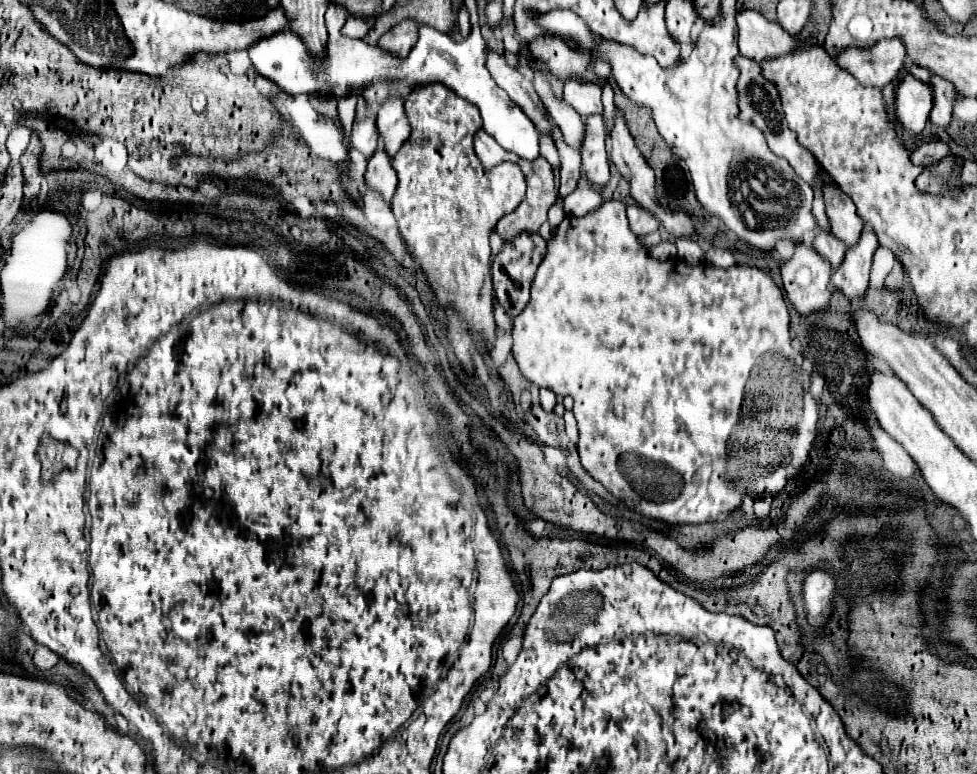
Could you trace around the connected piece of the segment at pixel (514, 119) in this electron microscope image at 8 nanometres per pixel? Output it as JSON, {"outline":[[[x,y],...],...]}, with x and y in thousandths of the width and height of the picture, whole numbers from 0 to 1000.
{"outline":[[[343,4],[337,6],[333,17],[333,30],[336,40],[335,66],[331,76],[322,76],[312,53],[300,43],[298,37],[290,37],[281,45],[269,48],[263,56],[259,56],[253,68],[261,87],[261,92],[275,105],[284,107],[286,115],[290,115],[296,123],[306,120],[335,120],[345,128],[355,128],[357,123],[386,107],[386,105],[404,105],[408,110],[415,110],[419,115],[427,110],[441,110],[451,107],[458,115],[462,115],[472,128],[484,133],[494,154],[494,169],[505,177],[515,193],[535,203],[535,205],[550,205],[552,203],[552,169],[544,159],[544,154],[503,105],[503,97],[498,94],[496,76],[498,76],[498,56],[492,48],[490,40],[490,22],[488,17],[484,25],[484,40],[474,53],[464,53],[460,45],[445,40],[443,35],[431,32],[429,37],[429,53],[421,63],[417,74],[405,71],[390,63],[388,58],[378,58],[372,50],[359,50],[349,43],[349,36],[357,21],[355,14],[345,9]]]}

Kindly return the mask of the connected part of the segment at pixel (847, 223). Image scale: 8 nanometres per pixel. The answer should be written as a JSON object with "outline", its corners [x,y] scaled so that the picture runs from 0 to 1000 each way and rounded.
{"outline":[[[844,236],[840,247],[844,257],[844,275],[849,280],[853,301],[865,317],[875,317],[883,296],[883,286],[879,286],[879,278],[875,275],[875,265],[871,255],[867,255],[855,236]]]}

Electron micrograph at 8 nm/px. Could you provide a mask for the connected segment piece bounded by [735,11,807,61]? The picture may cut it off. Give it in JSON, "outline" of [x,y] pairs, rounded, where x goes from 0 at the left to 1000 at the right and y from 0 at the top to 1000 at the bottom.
{"outline":[[[754,14],[752,30],[760,74],[777,79],[777,74],[793,74],[793,68],[806,68],[806,63],[826,61],[826,56],[816,56],[808,43],[801,43],[797,30],[785,27],[775,14]]]}

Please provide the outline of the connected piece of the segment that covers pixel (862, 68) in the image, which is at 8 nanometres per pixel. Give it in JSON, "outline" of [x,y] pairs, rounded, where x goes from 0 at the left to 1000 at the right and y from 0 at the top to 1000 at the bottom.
{"outline":[[[900,53],[894,61],[865,61],[855,71],[855,81],[869,92],[883,112],[906,112],[926,84],[922,53]]]}

